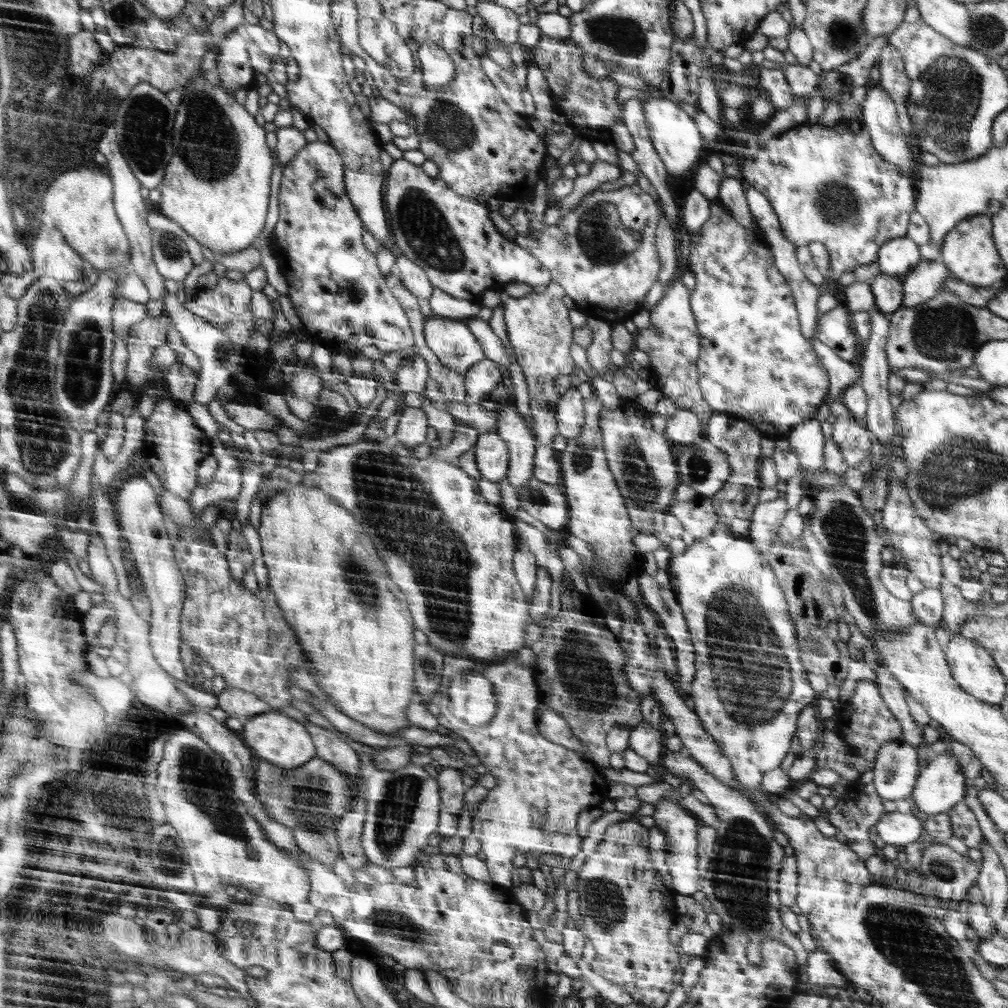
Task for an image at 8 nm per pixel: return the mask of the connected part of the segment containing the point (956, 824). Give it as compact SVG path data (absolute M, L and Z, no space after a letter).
M966 800L947 810L951 818L952 834L969 848L977 848L986 842L976 815L970 810Z

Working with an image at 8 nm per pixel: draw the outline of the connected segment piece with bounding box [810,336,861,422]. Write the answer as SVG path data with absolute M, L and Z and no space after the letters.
M813 336L813 340L810 340L810 342L812 342L813 349L818 355L820 362L822 362L822 366L826 368L826 372L828 372L828 376L830 376L830 392L828 392L828 400L824 402L825 407L820 408L820 412L818 412L818 416L816 416L816 419L820 422L824 422L831 414L829 411L829 404L832 401L842 399L842 394L846 388L851 384L859 382L861 379L861 372L859 366L839 358L831 348L822 344L816 337Z

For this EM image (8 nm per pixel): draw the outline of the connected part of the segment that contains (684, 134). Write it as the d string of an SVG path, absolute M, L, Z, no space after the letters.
M652 97L644 102L644 119L653 143L652 147L664 163L668 174L678 175L690 169L690 166L698 160L698 154L702 150L703 135L698 132L699 128L696 128L695 120L670 100Z

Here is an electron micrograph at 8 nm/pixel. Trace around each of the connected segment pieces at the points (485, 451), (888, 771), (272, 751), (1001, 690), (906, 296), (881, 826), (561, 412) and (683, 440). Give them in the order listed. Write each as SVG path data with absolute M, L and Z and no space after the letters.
M498 433L481 434L473 449L482 478L498 483L507 476L510 452L507 442Z
M904 739L890 740L881 746L874 760L872 784L883 800L898 800L908 797L916 784L920 771L916 746Z
M272 710L244 720L243 730L240 733L244 737L244 742L252 747L253 753L257 757L283 769L296 769L306 765L311 758L317 756L317 750L314 750L315 741L310 740L311 733L307 728L304 728L304 724L280 713L278 710Z
M962 635L950 636L946 650L946 659L951 666L951 674L963 690L980 701L1000 705L1006 696L1006 679L992 655L983 646L963 638Z
M923 259L905 277L903 286L903 306L916 306L928 301L941 292L944 281L950 271L941 259L928 261Z
M889 812L881 816L875 824L880 837L880 845L905 847L919 840L922 821L912 813Z
M576 382L571 384L569 389L560 397L560 406L556 413L558 432L560 436L566 438L578 436L582 425L585 423L584 399L576 387Z
M678 409L666 423L665 433L668 438L682 446L690 446L703 437L704 425L698 415L688 409Z

